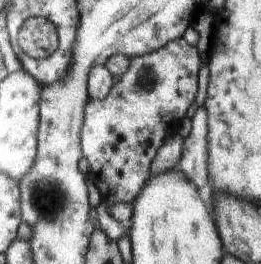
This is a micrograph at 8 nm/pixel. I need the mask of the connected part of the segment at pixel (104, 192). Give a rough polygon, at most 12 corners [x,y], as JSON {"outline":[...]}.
{"outline":[[183,37],[89,100],[82,156],[101,202],[132,204],[195,102]]}

